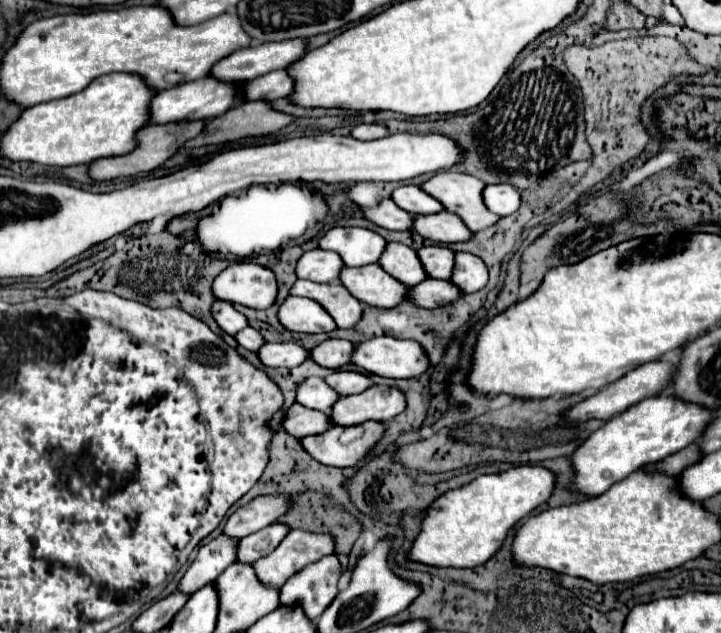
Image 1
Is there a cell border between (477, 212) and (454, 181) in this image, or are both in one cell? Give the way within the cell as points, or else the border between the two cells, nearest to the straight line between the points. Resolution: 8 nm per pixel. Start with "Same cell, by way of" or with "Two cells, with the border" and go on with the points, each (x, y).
Same cell, by way of (461, 197)

